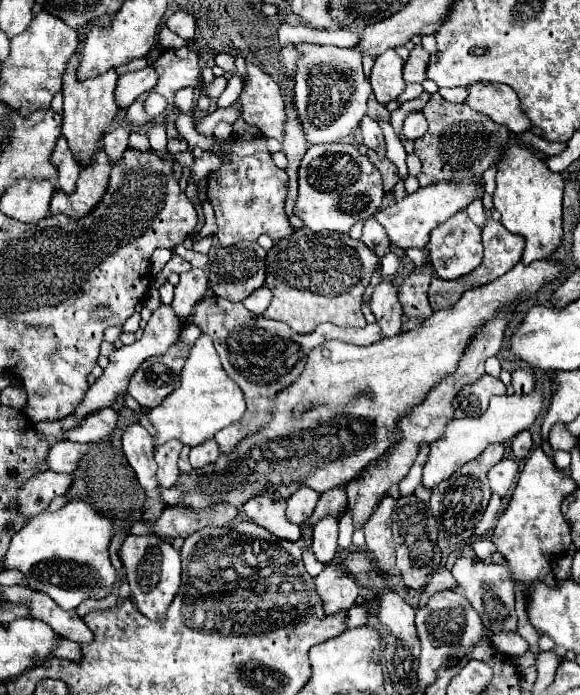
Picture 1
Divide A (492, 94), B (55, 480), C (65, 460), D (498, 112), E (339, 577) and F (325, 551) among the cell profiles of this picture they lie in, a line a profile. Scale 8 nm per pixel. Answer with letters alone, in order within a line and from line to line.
A D
B
C
E
F

